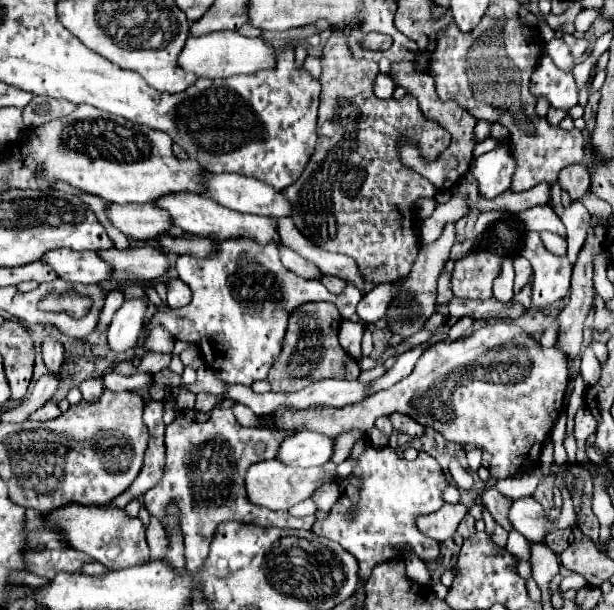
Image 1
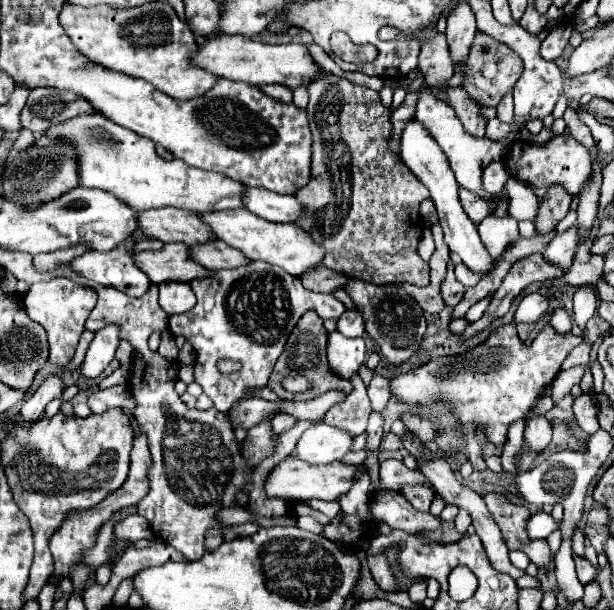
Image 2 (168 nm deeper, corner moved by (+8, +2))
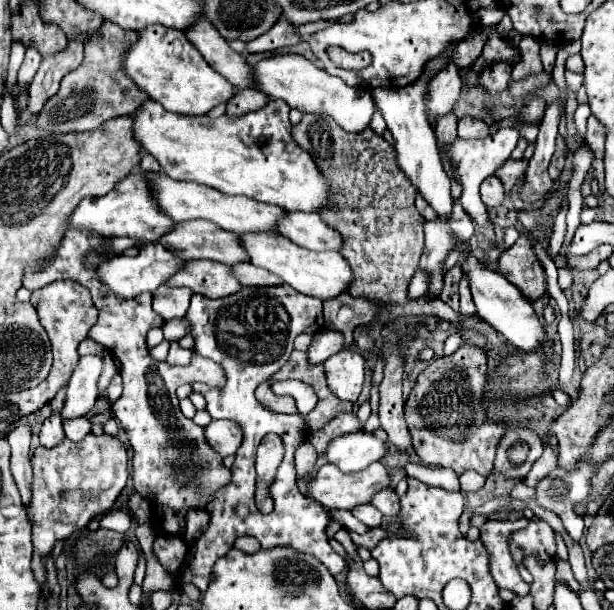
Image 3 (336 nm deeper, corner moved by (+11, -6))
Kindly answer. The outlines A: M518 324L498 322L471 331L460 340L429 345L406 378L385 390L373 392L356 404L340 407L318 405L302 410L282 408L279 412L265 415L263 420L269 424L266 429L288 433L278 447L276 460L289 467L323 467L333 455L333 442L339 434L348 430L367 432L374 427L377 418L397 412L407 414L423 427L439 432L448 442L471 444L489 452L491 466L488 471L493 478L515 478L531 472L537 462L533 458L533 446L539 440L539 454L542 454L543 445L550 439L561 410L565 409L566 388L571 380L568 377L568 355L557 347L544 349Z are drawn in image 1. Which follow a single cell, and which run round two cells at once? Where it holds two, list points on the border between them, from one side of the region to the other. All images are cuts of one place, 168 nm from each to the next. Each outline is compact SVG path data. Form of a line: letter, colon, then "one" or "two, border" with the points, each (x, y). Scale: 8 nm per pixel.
A: two, border (288, 434), (299, 430), (315, 430), (319, 433), (325, 433), (334, 440)

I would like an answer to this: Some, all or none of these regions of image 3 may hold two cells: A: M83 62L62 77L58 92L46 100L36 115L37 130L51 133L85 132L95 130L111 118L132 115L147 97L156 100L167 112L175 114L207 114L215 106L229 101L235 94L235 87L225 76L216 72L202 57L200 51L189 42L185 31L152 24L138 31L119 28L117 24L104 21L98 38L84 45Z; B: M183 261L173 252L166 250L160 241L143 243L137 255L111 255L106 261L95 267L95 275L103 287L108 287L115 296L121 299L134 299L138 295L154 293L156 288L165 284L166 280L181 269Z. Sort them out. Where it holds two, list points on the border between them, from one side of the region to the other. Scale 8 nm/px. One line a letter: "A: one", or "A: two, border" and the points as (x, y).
A: two, border (137, 31), (136, 38), (122, 52), (121, 68), (147, 96)
B: one

